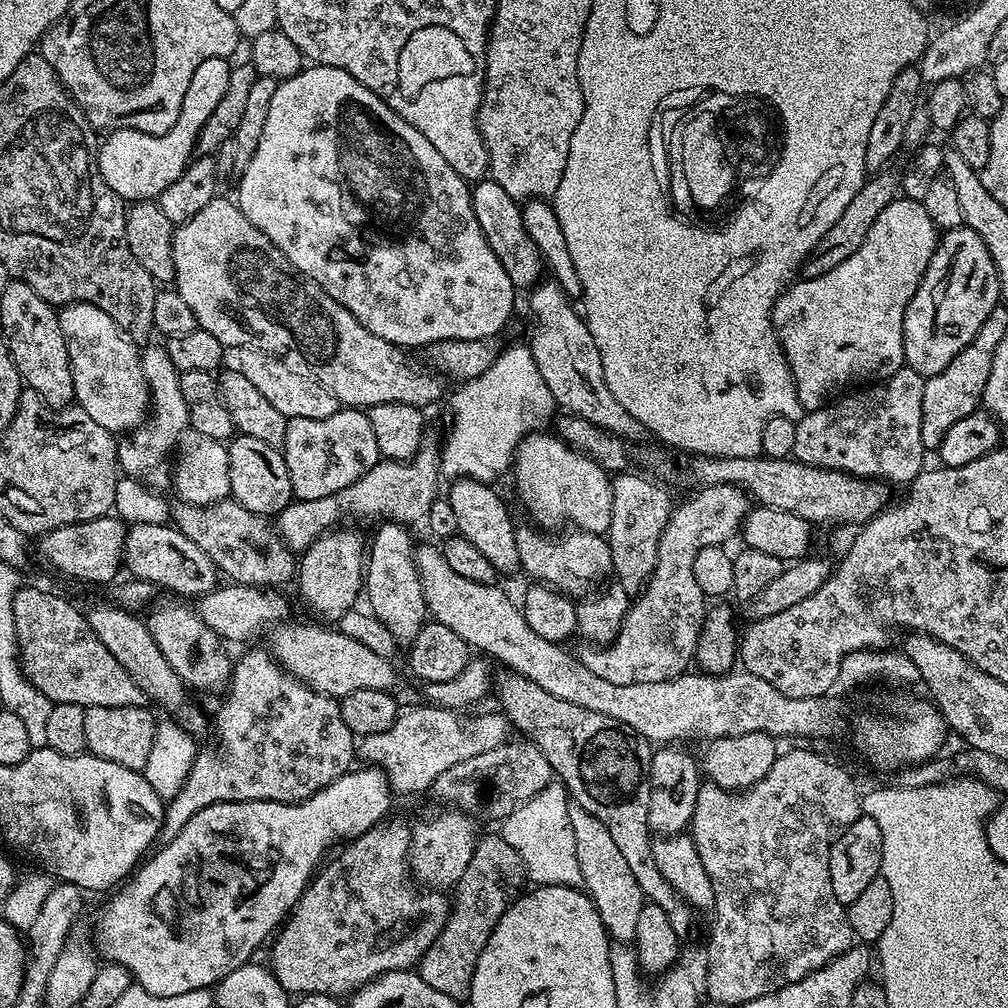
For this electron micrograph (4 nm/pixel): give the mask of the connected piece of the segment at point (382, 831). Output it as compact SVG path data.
M381 823L379 826L370 829L369 832L364 832L355 837L349 843L352 844L349 848L342 849L328 865L325 863L309 880L307 888L304 889L299 902L296 903L296 907L292 909L282 927L275 933L274 939L271 941L271 944L273 944L270 967L273 974L278 978L278 982L282 982L282 986L289 994L322 994L323 996L335 996L337 998L347 997L356 989L361 988L363 984L369 984L371 980L378 978L383 972L406 972L415 969L419 965L420 959L426 954L426 950L430 950L430 946L434 946L438 934L442 934L450 911L449 897L440 890L421 890L418 887L410 867L412 833L409 825L407 823L405 825L388 823Z

